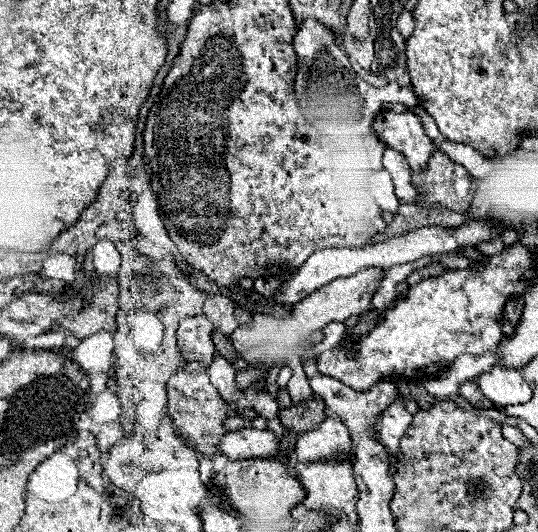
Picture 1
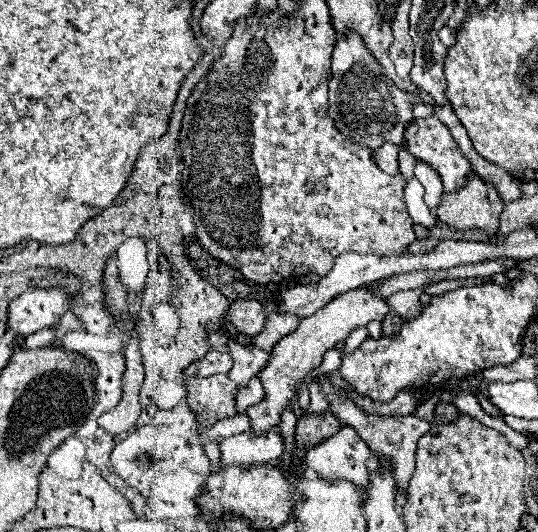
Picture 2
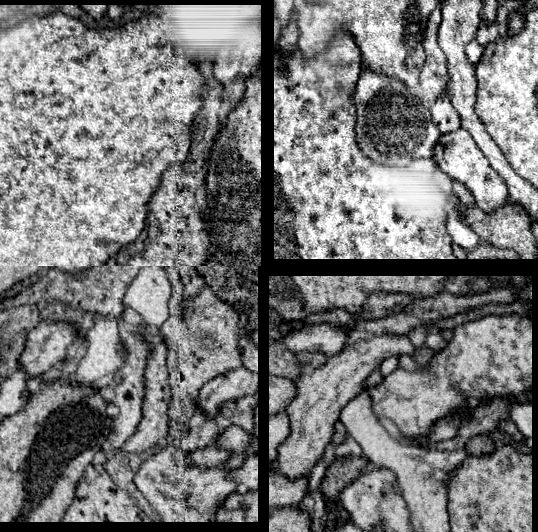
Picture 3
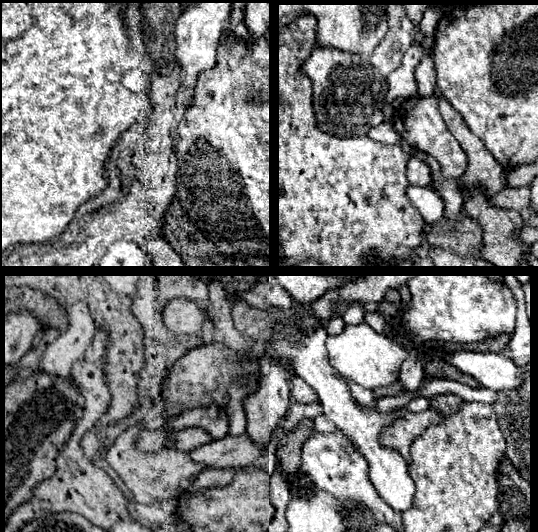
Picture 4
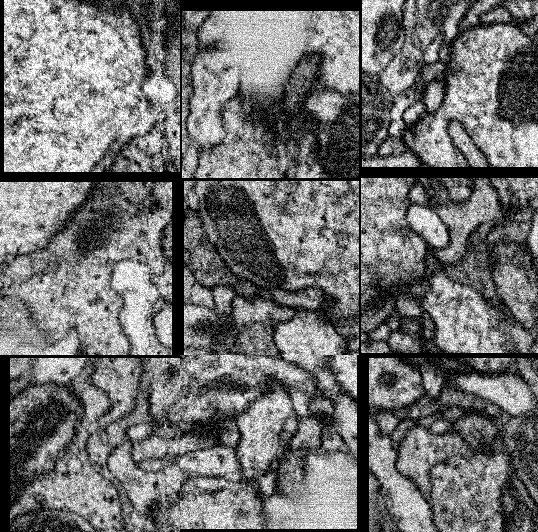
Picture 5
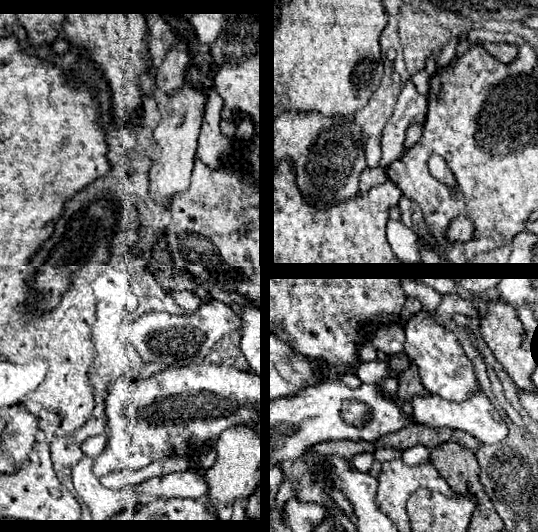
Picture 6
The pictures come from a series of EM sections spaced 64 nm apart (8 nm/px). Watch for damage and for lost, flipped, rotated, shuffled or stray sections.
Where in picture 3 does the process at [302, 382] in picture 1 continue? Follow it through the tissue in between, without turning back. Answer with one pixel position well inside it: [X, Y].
[349, 449]

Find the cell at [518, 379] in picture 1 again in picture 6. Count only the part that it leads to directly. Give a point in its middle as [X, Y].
[476, 415]

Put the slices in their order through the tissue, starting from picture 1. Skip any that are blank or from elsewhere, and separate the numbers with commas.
1, 2, 3, 4, 5, 6

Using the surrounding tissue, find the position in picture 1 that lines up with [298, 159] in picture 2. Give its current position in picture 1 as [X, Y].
[266, 159]

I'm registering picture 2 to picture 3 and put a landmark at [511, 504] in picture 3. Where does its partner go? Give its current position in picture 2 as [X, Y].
[477, 477]

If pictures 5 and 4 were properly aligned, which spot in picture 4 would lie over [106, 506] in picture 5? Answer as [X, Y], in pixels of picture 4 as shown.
[105, 501]

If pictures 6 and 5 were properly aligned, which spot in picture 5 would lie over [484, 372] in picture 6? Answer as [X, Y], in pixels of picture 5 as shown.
[503, 337]

